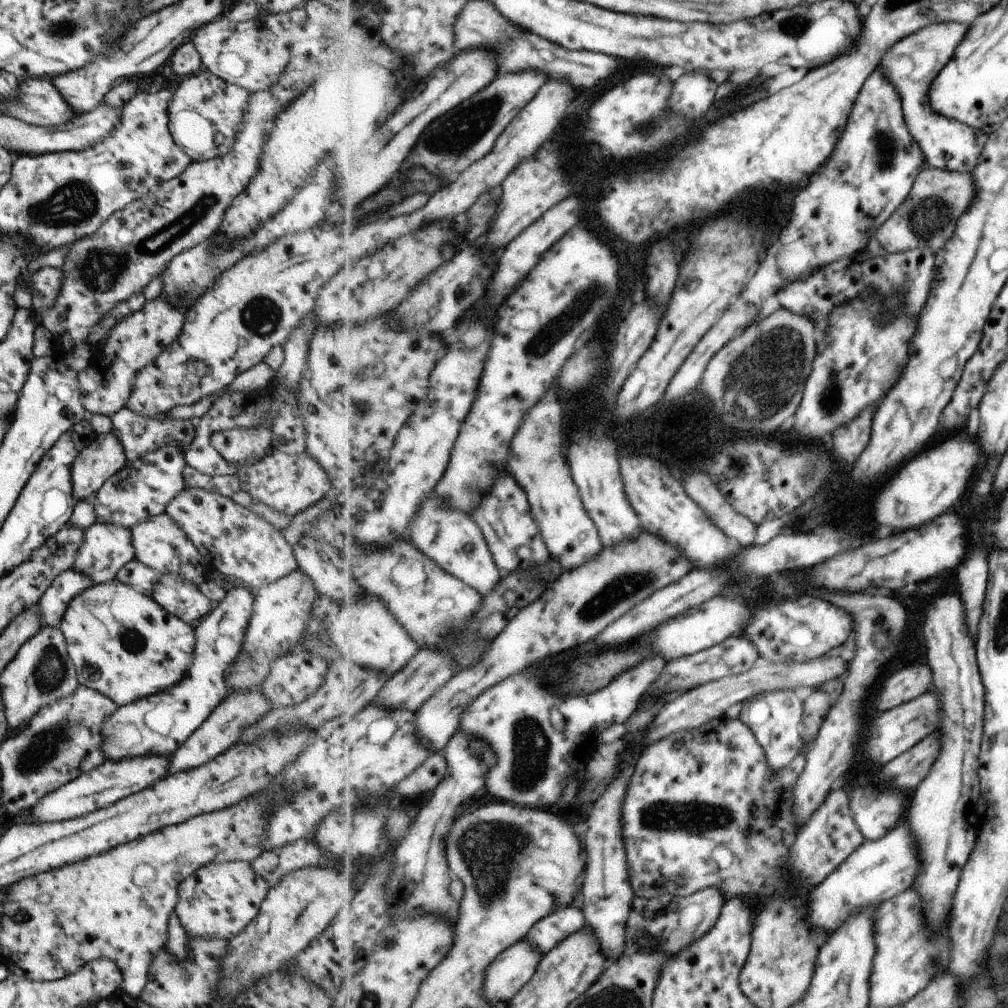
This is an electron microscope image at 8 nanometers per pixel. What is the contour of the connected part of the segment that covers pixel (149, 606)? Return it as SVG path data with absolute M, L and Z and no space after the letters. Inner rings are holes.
M116 578L91 585L71 598L63 611L58 629L65 639L69 658L79 685L95 689L118 707L164 691L186 673L195 644L194 625L184 623L161 608L151 597L137 592Z

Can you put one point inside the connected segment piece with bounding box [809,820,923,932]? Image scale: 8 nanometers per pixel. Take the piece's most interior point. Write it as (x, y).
(875, 872)

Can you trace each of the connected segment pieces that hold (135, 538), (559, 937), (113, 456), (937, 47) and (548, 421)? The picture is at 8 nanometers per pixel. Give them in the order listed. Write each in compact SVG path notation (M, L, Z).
M163 512L147 521L136 523L129 530L135 559L151 570L158 570L163 575L172 574L182 577L193 584L205 580L209 571L208 564L197 552L196 546L180 530L179 525L169 518L167 513Z
M569 906L545 918L543 922L539 922L523 941L529 941L534 947L539 947L543 954L547 954L563 942L569 934L585 928L585 924L587 920L585 920L583 910Z
M111 431L95 435L94 439L77 453L71 467L72 495L75 502L93 497L107 478L125 464L126 459L121 443Z
M963 23L929 25L917 34L913 34L911 38L899 41L899 46L895 46L895 50L891 50L891 54L887 54L887 58L883 58L883 62L879 64L881 69L887 70L887 78L898 88L907 126L916 142L922 147L927 166L941 170L957 170L957 172L973 170L979 152L988 139L988 134L982 130L975 130L968 124L936 113L929 100L933 81L950 64L968 30L969 27Z
M551 390L525 416L519 434L513 438L509 470L525 488L532 514L540 526L551 557L559 558L565 570L578 569L602 552L602 538L598 526L583 504L579 487L575 484L570 462L565 458L563 406Z

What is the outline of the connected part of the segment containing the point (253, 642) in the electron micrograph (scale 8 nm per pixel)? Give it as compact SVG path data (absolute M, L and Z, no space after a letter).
M297 568L260 587L253 595L252 613L247 621L242 647L224 674L229 693L261 684L271 662L296 646L310 618L317 592L312 580Z

